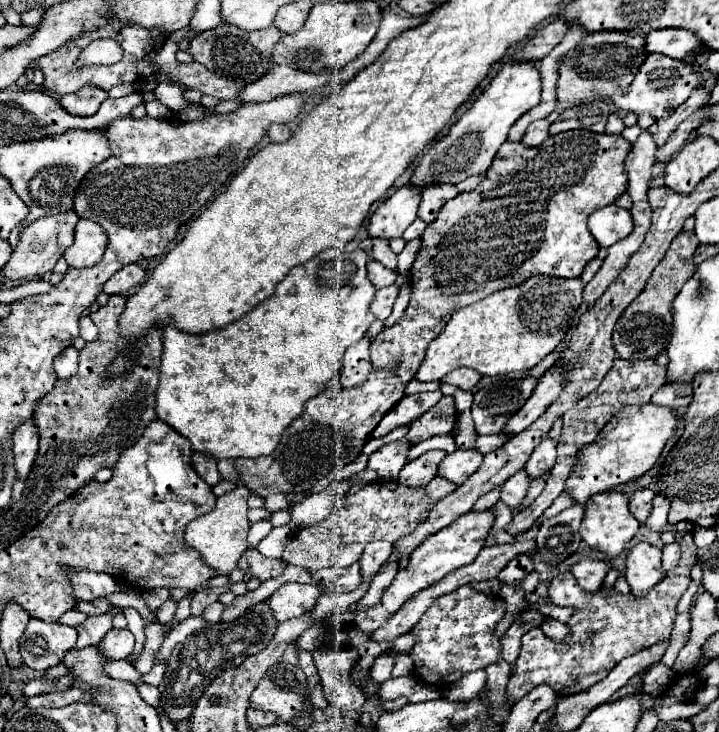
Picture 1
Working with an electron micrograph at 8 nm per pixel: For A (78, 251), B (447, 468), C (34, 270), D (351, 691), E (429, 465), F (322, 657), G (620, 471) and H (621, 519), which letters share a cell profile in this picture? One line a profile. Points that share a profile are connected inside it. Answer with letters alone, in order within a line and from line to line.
A
B
C
D F
E
G
H

